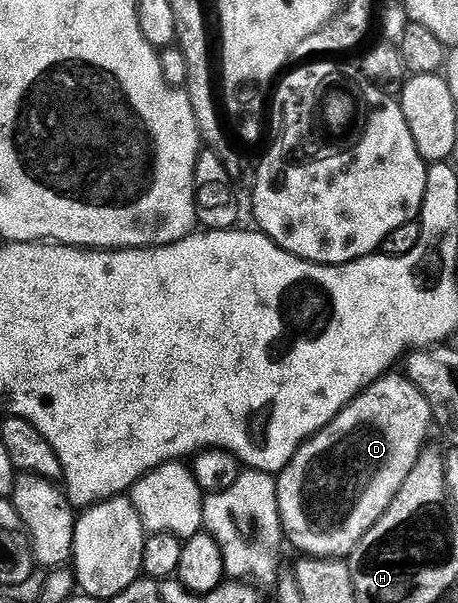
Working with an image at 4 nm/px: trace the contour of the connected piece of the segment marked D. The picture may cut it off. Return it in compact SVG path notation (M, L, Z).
M391 372L377 378L367 390L363 390L361 394L356 395L321 432L315 434L313 438L307 438L299 446L298 451L294 454L294 459L282 469L281 474L277 475L282 533L288 539L289 545L291 542L296 549L302 550L298 552L311 558L337 558L342 560L352 553L358 541L376 524L376 520L380 520L380 516L384 516L388 504L392 504L392 500L396 496L396 492L400 492L404 480L408 480L408 472L412 472L412 468L416 468L418 458L427 449L426 437L429 436L430 430L432 431L433 421L434 414L430 411L430 405L424 396L424 392L420 392L420 388L416 388L416 384L412 384L405 373Z

